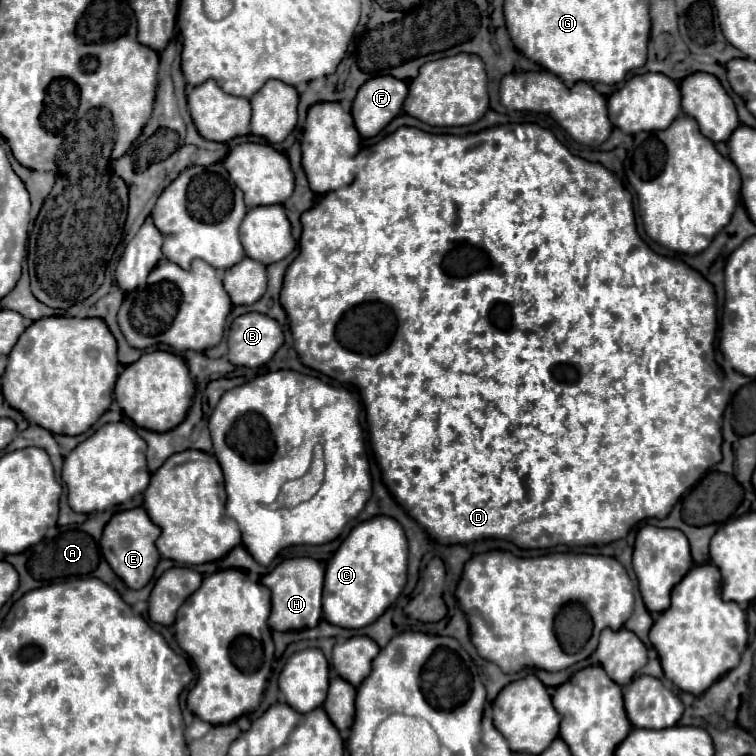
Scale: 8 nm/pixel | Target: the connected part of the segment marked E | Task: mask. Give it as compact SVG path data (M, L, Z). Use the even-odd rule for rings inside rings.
M132 508L122 510L110 518L110 522L104 528L100 548L106 558L106 562L112 566L112 570L132 588L138 590L146 586L154 574L156 562L160 560L160 554L156 550L156 538L160 536L160 528L148 518L144 508Z

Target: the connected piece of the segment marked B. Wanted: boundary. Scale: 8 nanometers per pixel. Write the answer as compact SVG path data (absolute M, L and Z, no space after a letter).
M248 312L230 324L228 360L236 366L258 368L274 356L282 342L282 328L274 318Z

